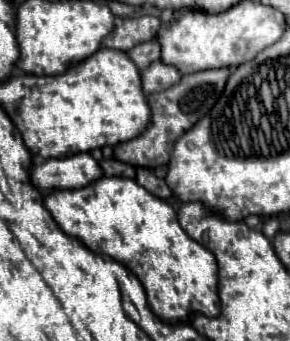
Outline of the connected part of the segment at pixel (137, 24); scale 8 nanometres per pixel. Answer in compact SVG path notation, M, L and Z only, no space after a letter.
M140 17L140 19L124 19L124 23L118 23L114 31L102 41L102 47L128 51L138 43L152 41L160 29L158 17Z

